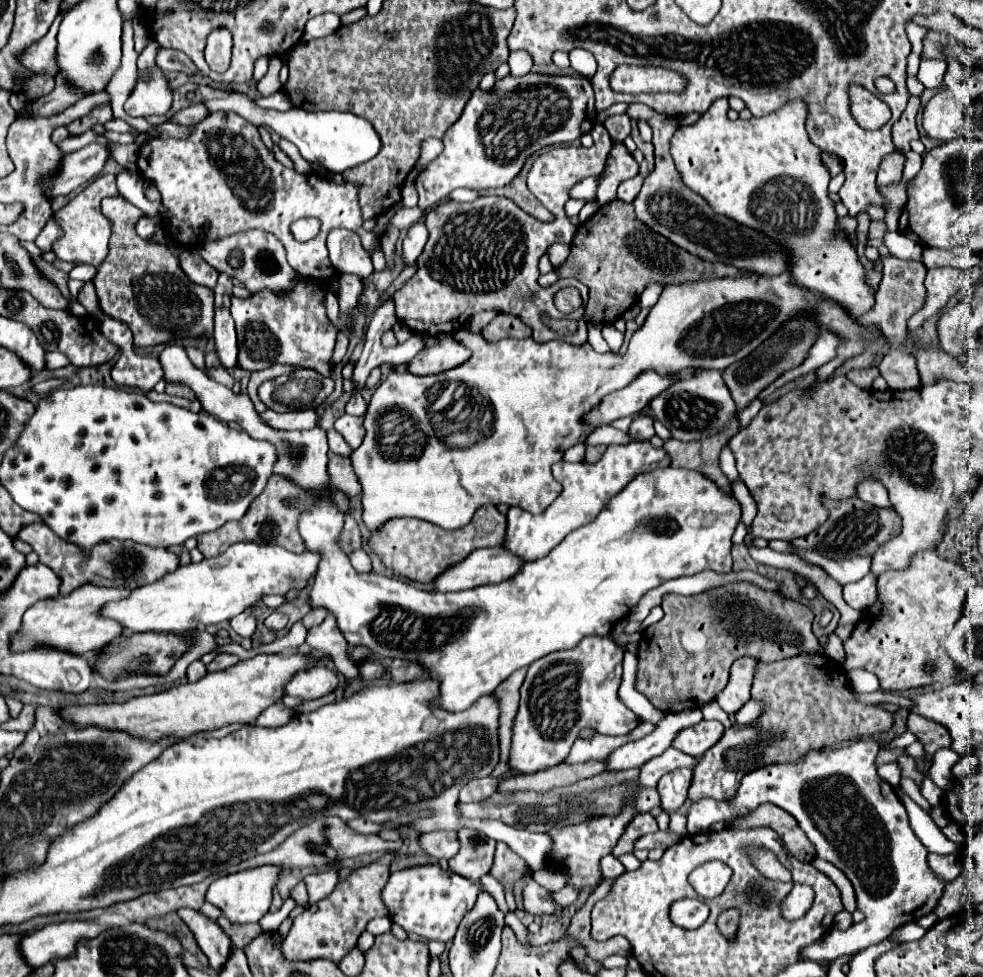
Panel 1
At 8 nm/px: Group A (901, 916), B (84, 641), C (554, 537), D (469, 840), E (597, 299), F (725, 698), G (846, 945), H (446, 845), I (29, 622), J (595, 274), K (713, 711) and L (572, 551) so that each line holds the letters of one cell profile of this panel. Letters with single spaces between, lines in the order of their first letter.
A G
B I
C
D
E J
F
H
K
L

